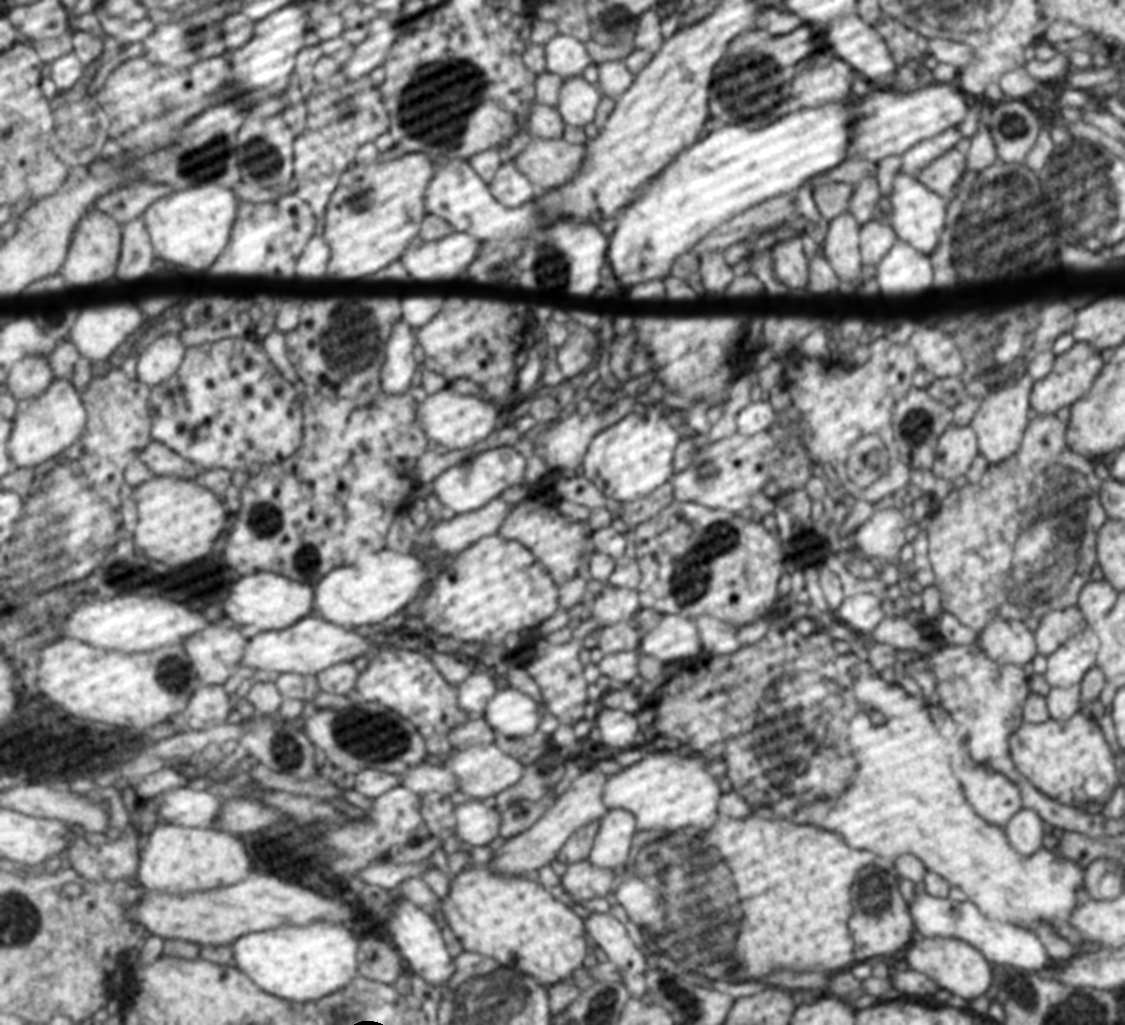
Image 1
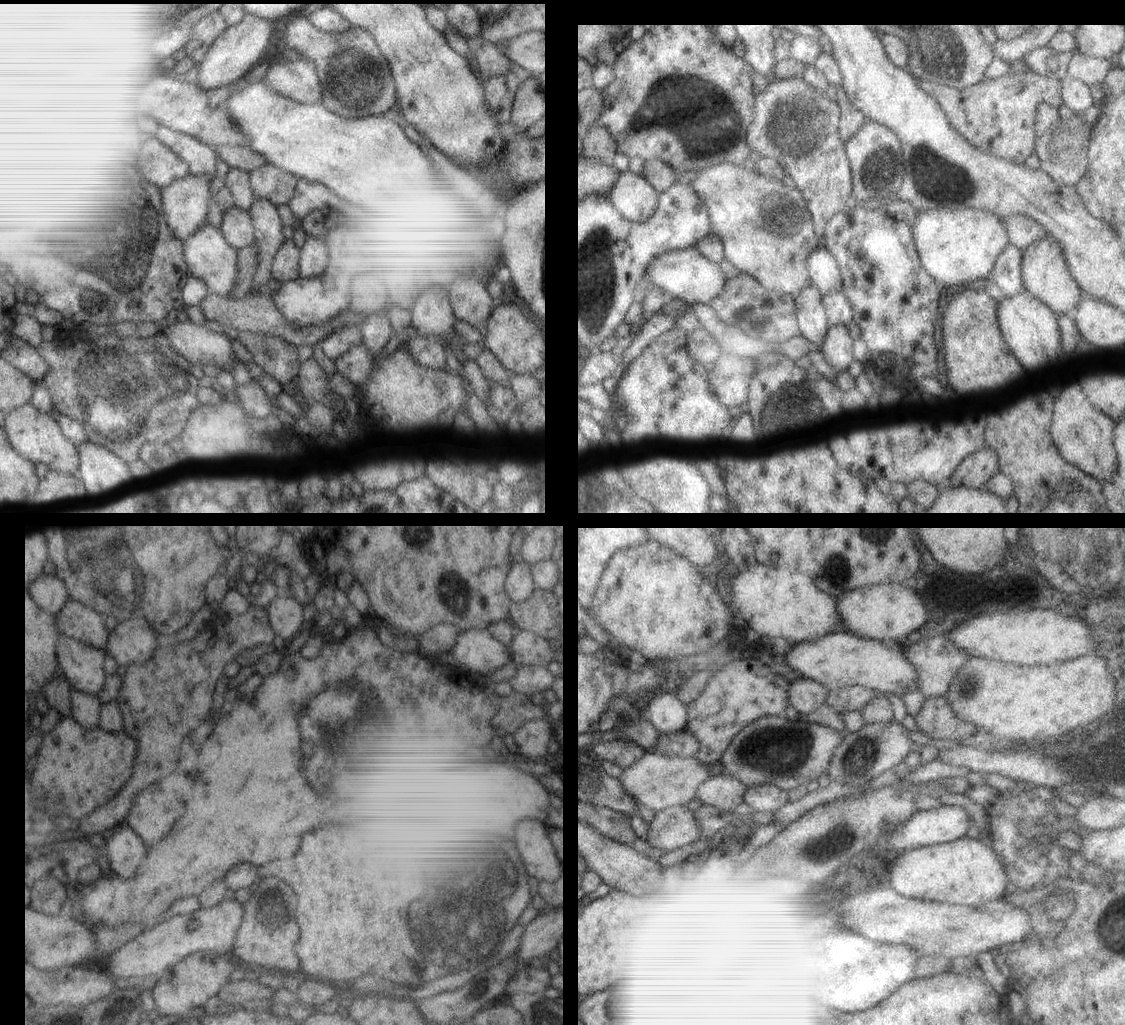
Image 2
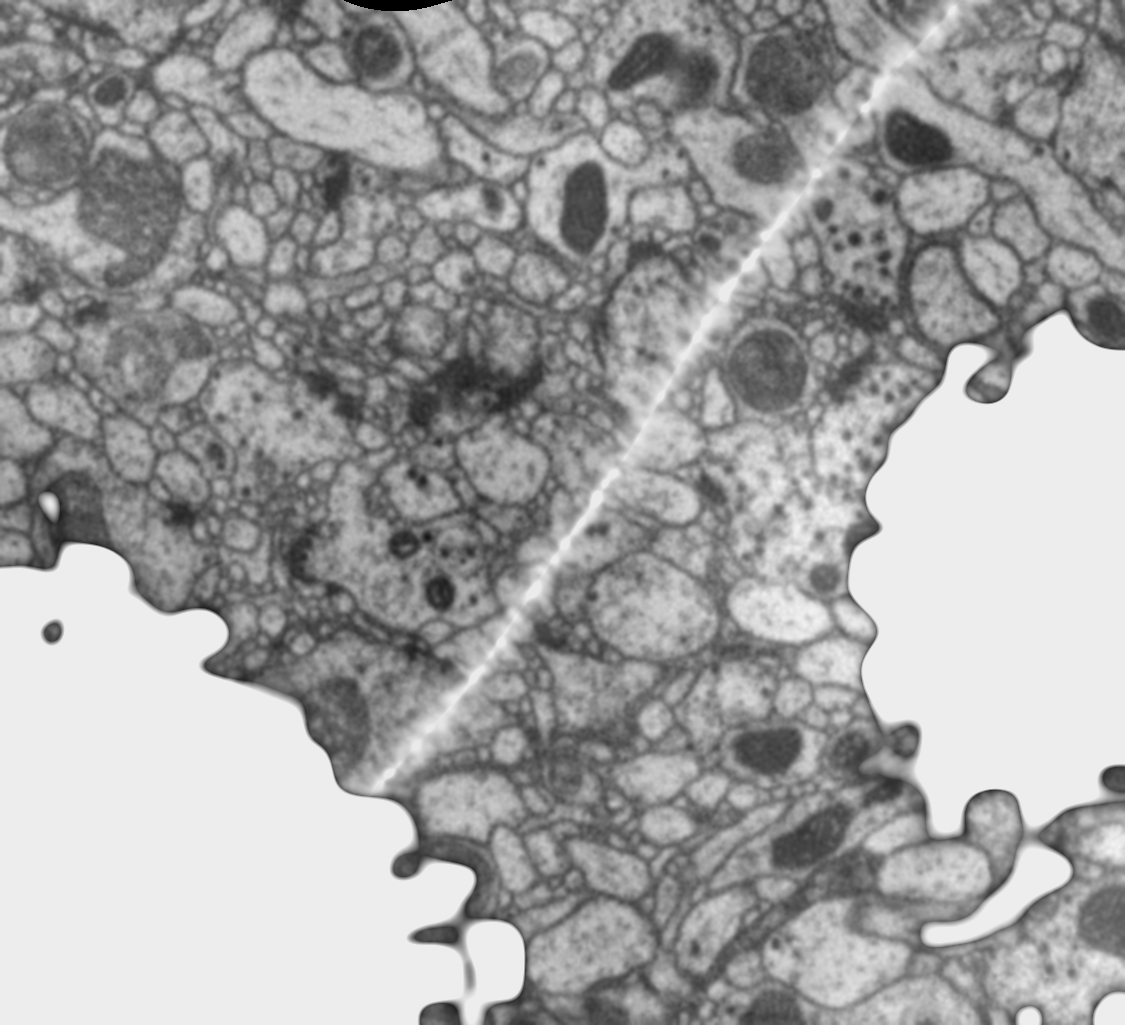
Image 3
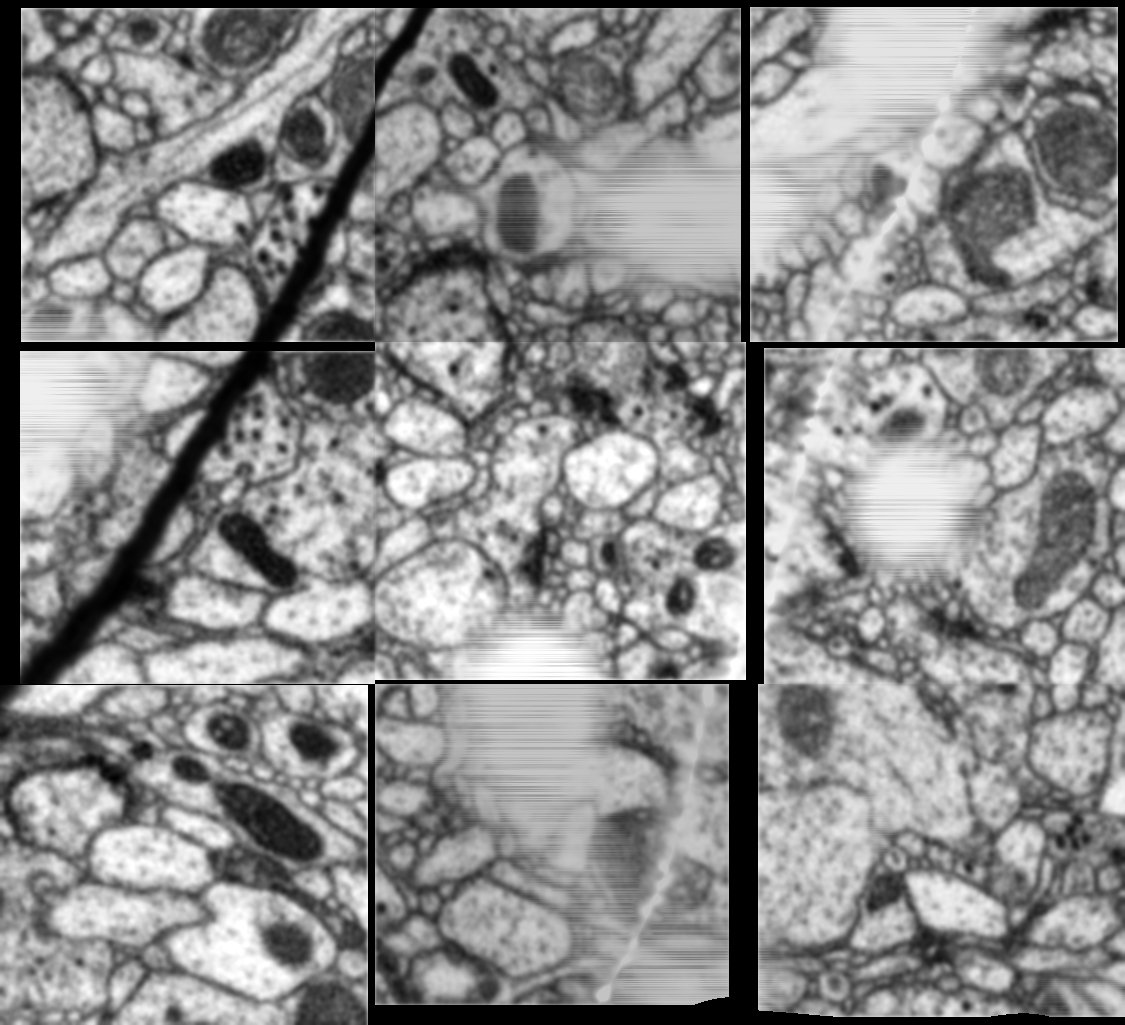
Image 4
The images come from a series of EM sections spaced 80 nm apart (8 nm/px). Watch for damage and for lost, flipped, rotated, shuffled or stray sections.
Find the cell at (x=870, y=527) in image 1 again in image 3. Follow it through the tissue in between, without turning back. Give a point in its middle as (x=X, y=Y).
(x=242, y=534)

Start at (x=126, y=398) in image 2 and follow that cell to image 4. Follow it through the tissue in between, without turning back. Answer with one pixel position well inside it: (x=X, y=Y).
(x=999, y=362)

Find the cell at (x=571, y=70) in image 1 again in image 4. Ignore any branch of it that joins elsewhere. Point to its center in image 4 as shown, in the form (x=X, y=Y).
(x=576, y=34)

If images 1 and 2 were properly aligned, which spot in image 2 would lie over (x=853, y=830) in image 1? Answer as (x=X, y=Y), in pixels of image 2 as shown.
(x=294, y=838)

